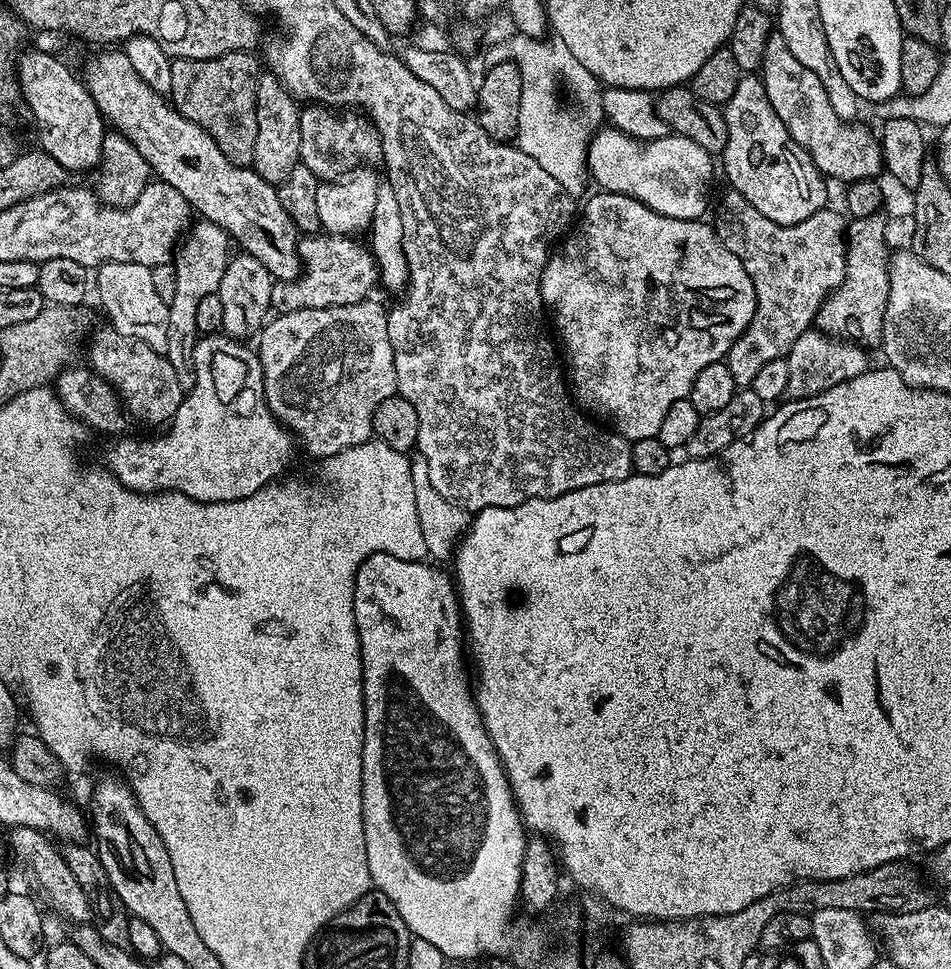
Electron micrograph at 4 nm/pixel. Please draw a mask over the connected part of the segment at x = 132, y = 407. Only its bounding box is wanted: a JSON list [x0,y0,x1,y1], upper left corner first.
[86,326,186,425]

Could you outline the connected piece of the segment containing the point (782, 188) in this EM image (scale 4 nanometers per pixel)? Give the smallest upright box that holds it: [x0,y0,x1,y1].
[722,75,829,224]

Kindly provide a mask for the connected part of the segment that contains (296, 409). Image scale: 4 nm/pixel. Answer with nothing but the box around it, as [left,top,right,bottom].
[258,298,397,458]

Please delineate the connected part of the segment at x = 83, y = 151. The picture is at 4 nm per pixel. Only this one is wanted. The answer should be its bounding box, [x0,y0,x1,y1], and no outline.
[16,52,106,173]

